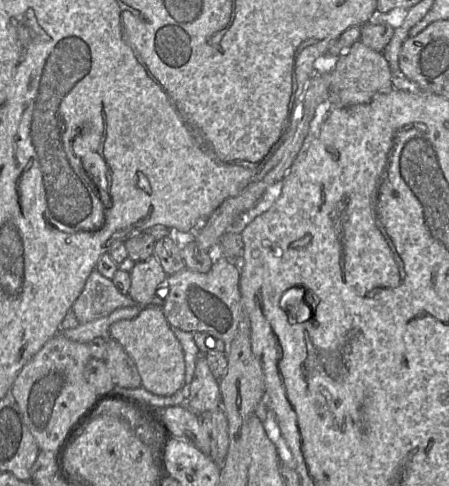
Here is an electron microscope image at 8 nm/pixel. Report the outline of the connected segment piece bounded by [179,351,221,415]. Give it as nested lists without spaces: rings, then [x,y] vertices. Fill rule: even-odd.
[[[199,351],[199,356],[196,361],[195,372],[193,380],[190,385],[189,396],[185,404],[179,406],[186,406],[190,411],[199,415],[204,412],[211,411],[221,407],[221,394],[219,380],[214,377],[207,364],[206,356]]]

